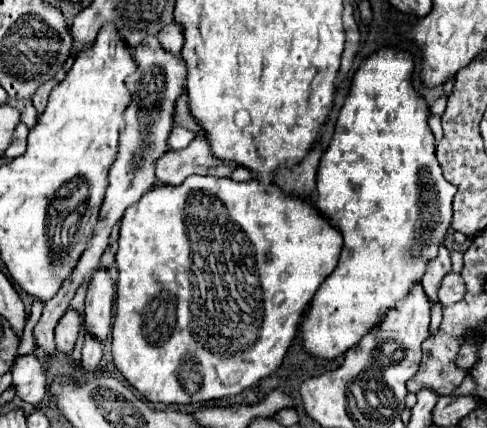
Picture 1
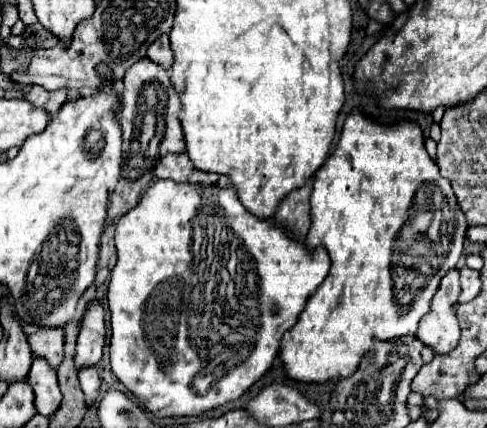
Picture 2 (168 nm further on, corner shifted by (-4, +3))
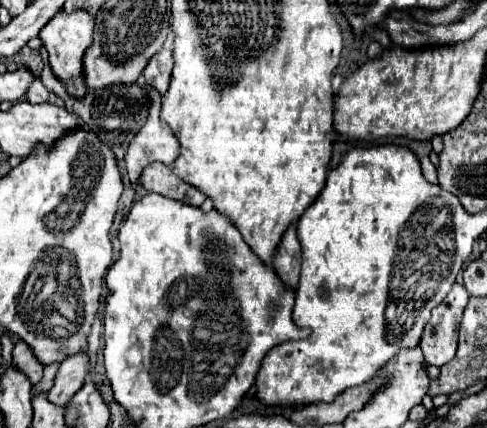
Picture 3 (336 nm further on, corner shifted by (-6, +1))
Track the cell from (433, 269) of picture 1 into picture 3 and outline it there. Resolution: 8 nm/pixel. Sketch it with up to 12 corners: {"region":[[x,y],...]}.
{"region":[[456,283],[420,339],[430,365],[454,359],[470,295]]}

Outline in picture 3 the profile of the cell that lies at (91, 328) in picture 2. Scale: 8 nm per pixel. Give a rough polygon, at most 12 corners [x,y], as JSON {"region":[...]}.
{"region":[[72,355],[60,363],[48,401],[66,407],[86,383],[88,357]]}

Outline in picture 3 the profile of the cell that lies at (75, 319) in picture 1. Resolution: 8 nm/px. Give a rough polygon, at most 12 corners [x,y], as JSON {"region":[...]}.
{"region":[[18,341],[12,351],[12,367],[34,385],[42,379],[44,367],[26,343]]}

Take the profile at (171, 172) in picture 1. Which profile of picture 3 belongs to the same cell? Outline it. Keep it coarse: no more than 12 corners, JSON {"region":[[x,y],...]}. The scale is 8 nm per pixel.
{"region":[[150,163],[140,175],[148,193],[200,207],[204,195],[166,165]]}

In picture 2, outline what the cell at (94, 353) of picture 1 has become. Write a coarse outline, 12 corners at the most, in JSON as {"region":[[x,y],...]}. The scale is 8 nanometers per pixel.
{"region":[[98,367],[80,369],[80,387],[86,403],[98,397],[100,377]]}

